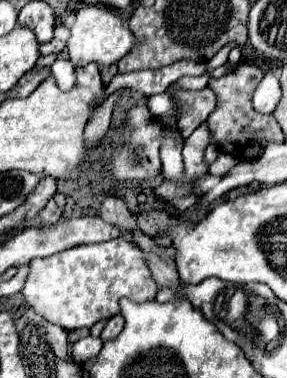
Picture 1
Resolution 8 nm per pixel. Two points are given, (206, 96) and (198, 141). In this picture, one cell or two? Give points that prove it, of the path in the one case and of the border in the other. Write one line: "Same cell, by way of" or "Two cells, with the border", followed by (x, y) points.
Two cells, with the border (185, 140), (192, 134), (192, 131), (194, 131), (196, 127), (199, 127), (203, 122), (207, 122)

